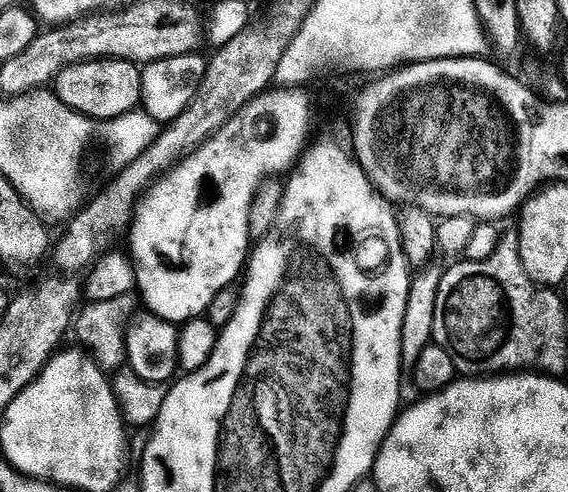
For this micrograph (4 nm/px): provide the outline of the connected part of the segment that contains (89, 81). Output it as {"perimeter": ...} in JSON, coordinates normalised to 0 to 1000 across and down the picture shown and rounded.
{"perimeter":[[[155,120],[116,132],[100,159],[100,195],[155,242],[201,248],[213,234],[239,228],[252,203],[252,140],[236,124]]]}

